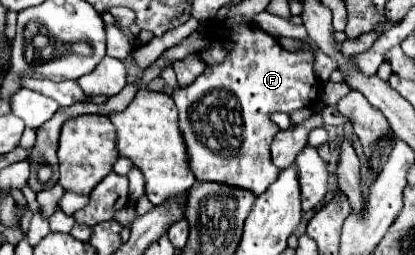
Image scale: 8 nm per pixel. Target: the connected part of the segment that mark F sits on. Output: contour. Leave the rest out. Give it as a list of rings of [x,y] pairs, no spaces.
[[[253,21],[233,25],[225,39],[233,41],[233,47],[229,49],[227,57],[217,65],[205,67],[205,71],[194,83],[174,90],[171,96],[179,109],[179,127],[187,143],[189,165],[197,181],[223,183],[251,191],[253,195],[261,195],[279,177],[277,167],[269,163],[269,143],[273,141],[273,135],[277,135],[279,129],[265,129],[265,115],[273,111],[291,113],[303,107],[311,107],[315,97],[319,99],[317,77],[313,77],[313,53],[291,53],[283,49],[275,37],[267,35]]]

